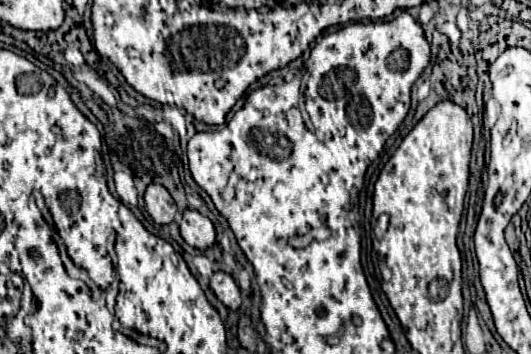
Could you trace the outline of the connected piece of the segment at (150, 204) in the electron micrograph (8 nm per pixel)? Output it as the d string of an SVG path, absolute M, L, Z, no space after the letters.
M151 184L145 192L145 208L157 224L171 224L177 214L177 206L171 194L161 184Z

